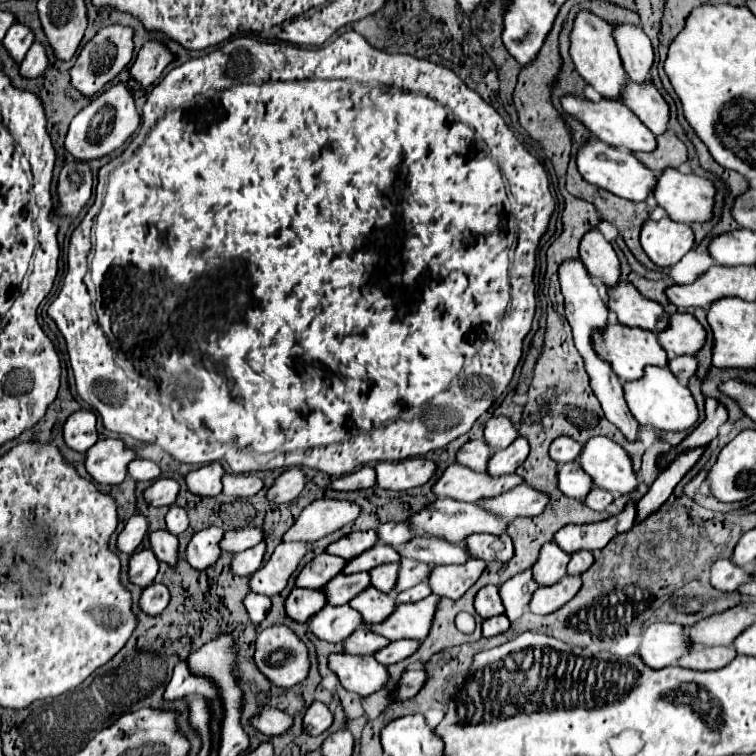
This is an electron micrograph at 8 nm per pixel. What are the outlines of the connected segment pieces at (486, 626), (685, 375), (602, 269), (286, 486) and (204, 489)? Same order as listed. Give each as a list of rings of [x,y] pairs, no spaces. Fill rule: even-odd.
[[[499,614],[499,616],[493,616],[493,618],[487,618],[483,620],[483,636],[495,636],[495,634],[501,634],[509,628],[509,618],[505,614]]]
[[[689,354],[675,356],[675,358],[669,360],[667,368],[679,378],[679,382],[687,384],[689,378],[691,378],[691,376],[695,374],[695,370],[697,370],[697,360],[695,360],[695,356],[689,356]]]
[[[591,228],[579,242],[579,258],[587,272],[605,286],[619,282],[619,260],[613,246],[603,238],[599,228]]]
[[[289,468],[275,478],[273,486],[267,488],[267,500],[275,504],[285,504],[295,500],[305,486],[305,476],[299,468]]]
[[[219,462],[201,466],[199,470],[193,470],[185,476],[187,490],[195,496],[217,496],[221,492],[221,476],[223,466]]]

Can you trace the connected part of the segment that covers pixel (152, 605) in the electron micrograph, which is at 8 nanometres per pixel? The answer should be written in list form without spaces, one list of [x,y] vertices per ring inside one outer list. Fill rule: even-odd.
[[[151,584],[141,592],[139,608],[149,616],[161,614],[167,604],[169,604],[169,590],[163,584]]]

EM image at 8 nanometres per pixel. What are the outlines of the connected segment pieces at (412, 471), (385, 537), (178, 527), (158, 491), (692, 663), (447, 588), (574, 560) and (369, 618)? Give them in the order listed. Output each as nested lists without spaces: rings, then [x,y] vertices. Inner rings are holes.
[[[409,458],[403,462],[377,462],[377,486],[387,490],[409,490],[425,484],[435,472],[435,462],[423,458]]]
[[[387,522],[387,524],[381,524],[377,528],[379,542],[383,542],[387,546],[393,546],[393,548],[403,546],[403,542],[411,540],[411,536],[415,536],[415,534],[411,534],[411,530],[409,530],[409,526],[405,522],[401,522],[401,524]]]
[[[171,506],[171,508],[169,508],[169,512],[167,512],[167,516],[165,516],[165,522],[167,522],[167,530],[169,530],[171,534],[175,534],[175,536],[181,534],[181,532],[187,528],[187,524],[189,524],[185,510],[179,508],[179,506]]]
[[[157,478],[149,488],[141,492],[141,498],[149,506],[169,506],[179,494],[179,484],[171,478]]]
[[[697,648],[677,660],[677,666],[689,670],[719,670],[727,666],[737,652],[733,648]]]
[[[475,558],[467,560],[465,564],[433,566],[427,576],[427,584],[433,594],[457,600],[467,592],[471,582],[475,582],[479,578],[479,574],[483,572],[485,566],[487,566],[485,562],[479,562]]]
[[[577,550],[569,556],[569,564],[567,564],[567,572],[569,574],[581,574],[583,570],[587,570],[593,562],[593,554],[589,550]]]
[[[367,586],[361,594],[357,594],[351,602],[351,608],[355,608],[365,622],[375,624],[381,622],[383,618],[387,618],[387,614],[391,614],[391,610],[395,608],[395,600],[389,594],[383,594],[379,590],[375,590],[373,586]]]

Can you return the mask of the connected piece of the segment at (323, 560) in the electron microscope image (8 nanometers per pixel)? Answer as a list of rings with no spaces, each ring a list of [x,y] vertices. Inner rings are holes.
[[[319,554],[311,562],[303,566],[303,570],[295,578],[295,588],[309,588],[319,590],[325,582],[329,582],[335,574],[341,572],[347,560],[331,556],[331,554]]]

